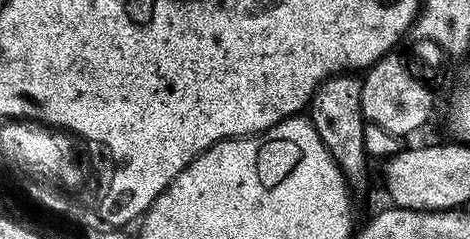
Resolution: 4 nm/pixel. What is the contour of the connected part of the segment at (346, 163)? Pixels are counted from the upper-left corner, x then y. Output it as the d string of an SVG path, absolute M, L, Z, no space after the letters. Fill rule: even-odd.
M345 73L331 75L315 90L308 107L308 118L324 141L333 159L347 178L353 191L364 186L366 178L366 121L362 114L363 82L359 75Z

